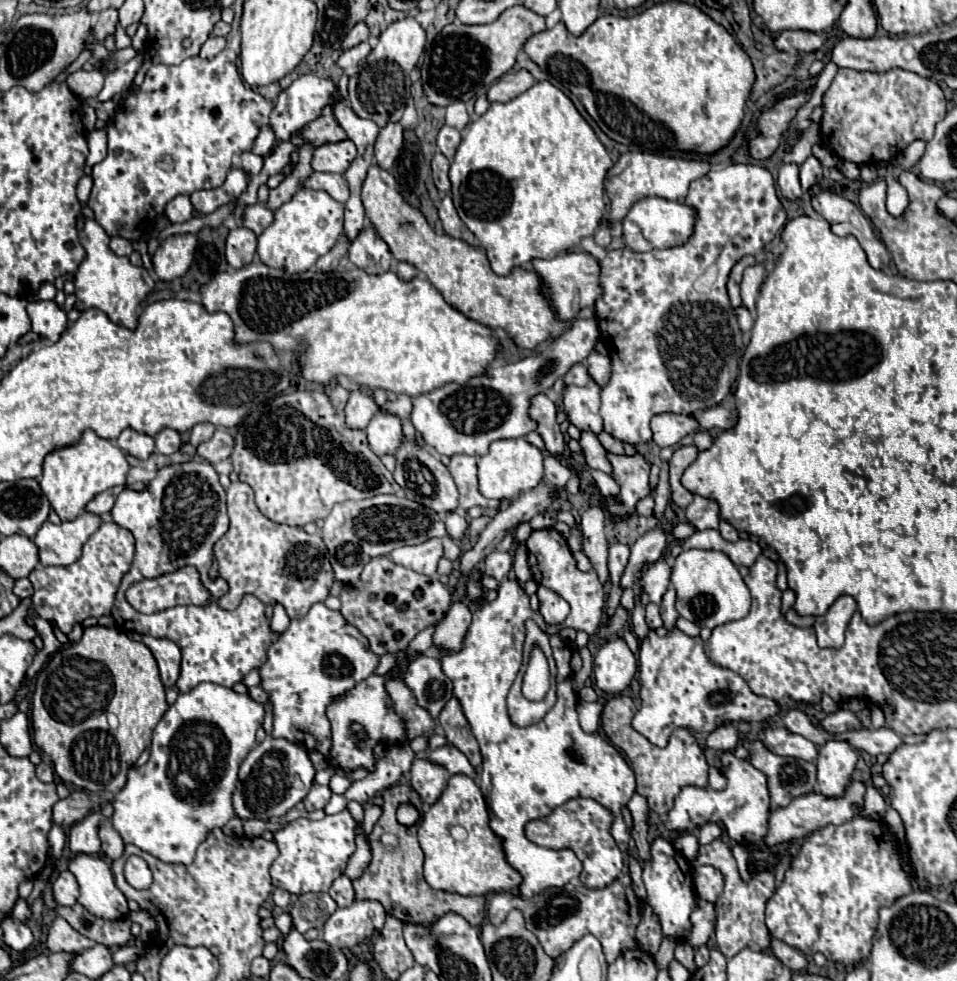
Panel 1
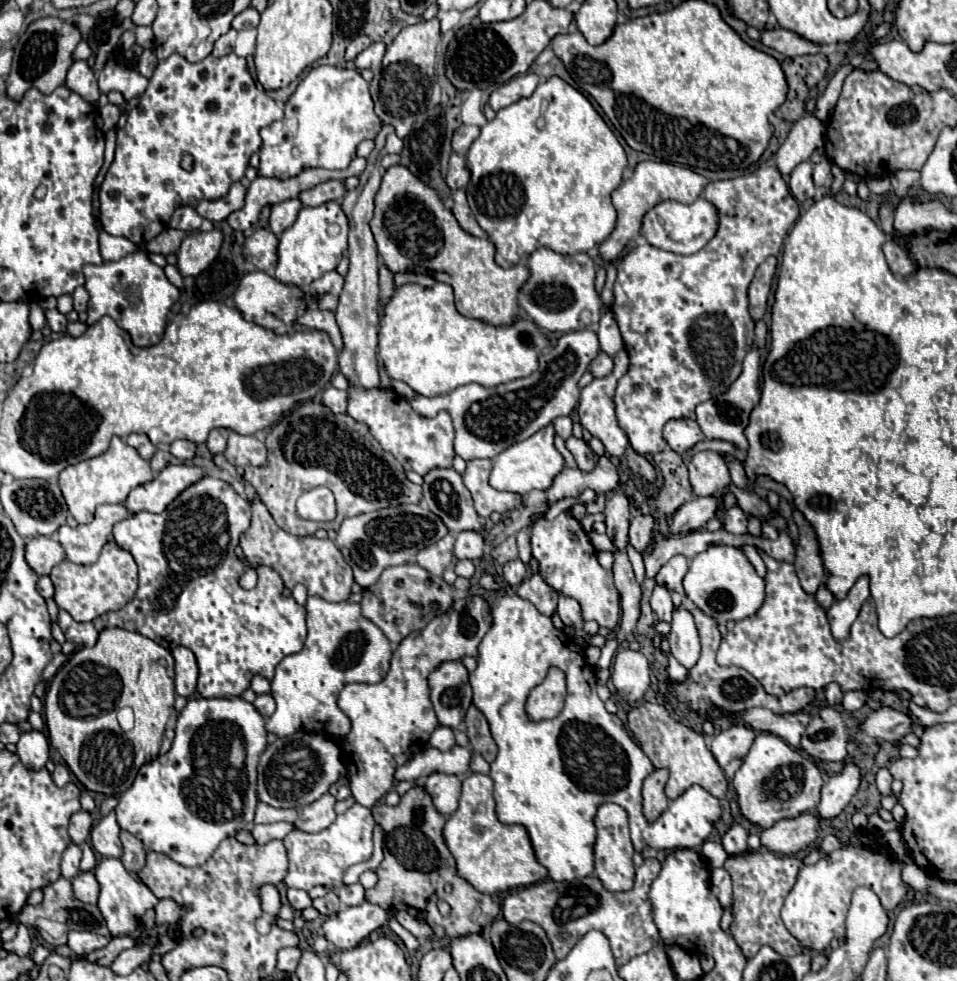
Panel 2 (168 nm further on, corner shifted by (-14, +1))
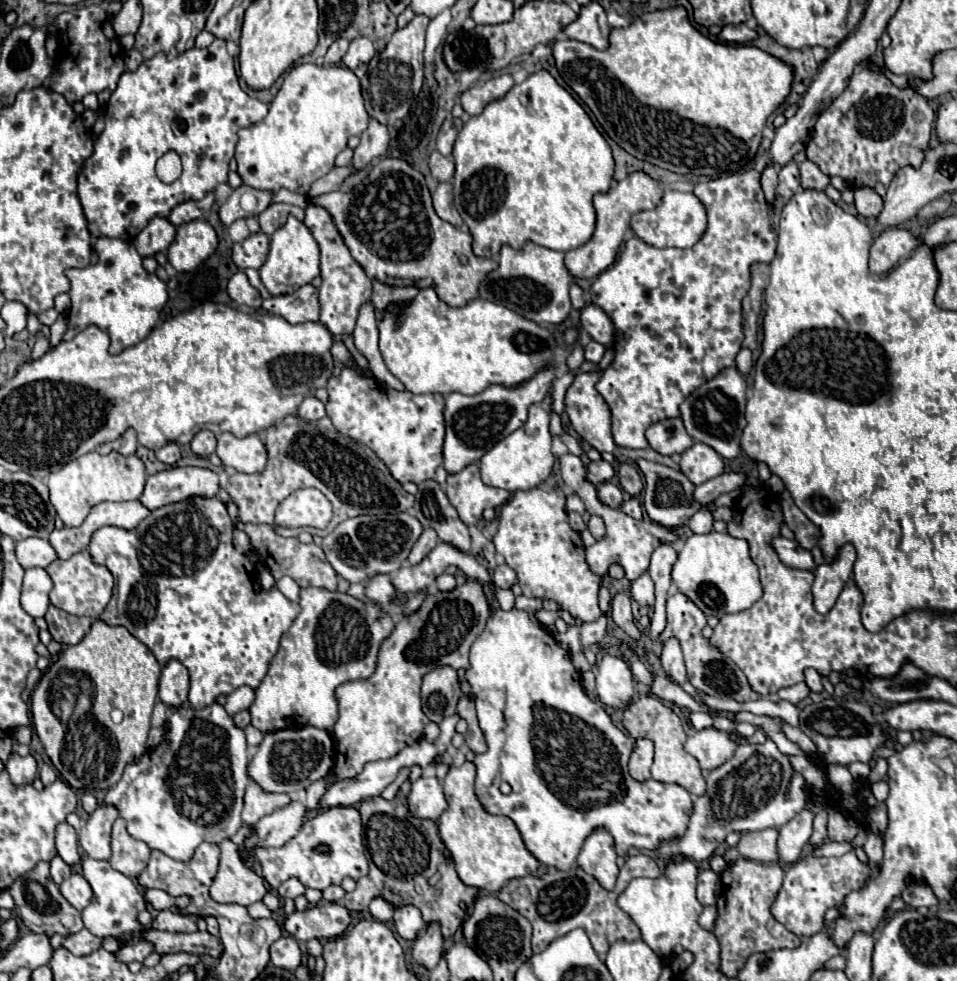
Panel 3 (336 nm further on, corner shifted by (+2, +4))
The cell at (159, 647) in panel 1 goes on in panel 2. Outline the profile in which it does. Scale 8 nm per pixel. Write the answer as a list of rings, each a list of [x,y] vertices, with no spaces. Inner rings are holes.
[[[178,646],[172,650],[172,656],[176,660],[176,692],[180,696],[194,696],[196,692],[196,680],[198,680],[198,666],[192,650]]]

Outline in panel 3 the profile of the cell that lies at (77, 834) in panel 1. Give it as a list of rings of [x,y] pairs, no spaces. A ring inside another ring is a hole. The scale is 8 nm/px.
[[[100,805],[86,821],[80,831],[80,845],[92,859],[110,857],[110,831],[112,823],[120,817],[118,809],[112,805]]]

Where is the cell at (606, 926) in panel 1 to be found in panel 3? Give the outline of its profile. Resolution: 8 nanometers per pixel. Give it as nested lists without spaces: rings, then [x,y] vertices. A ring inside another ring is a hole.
[[[638,855],[638,857],[628,857],[626,865],[620,869],[618,875],[618,883],[614,891],[606,891],[600,887],[600,883],[584,873],[580,867],[570,869],[570,871],[558,871],[558,869],[550,869],[542,875],[528,875],[522,879],[512,879],[508,881],[500,891],[498,891],[498,899],[512,905],[518,913],[522,913],[530,923],[532,923],[532,951],[534,953],[542,953],[554,939],[570,933],[572,929],[584,929],[586,935],[590,937],[590,943],[594,947],[594,951],[604,957],[608,947],[618,941],[618,939],[626,939],[626,941],[634,941],[640,939],[640,929],[632,923],[632,919],[618,907],[616,899],[618,895],[626,889],[626,885],[634,879],[634,877],[650,877],[656,879],[660,877],[660,867],[658,863],[648,857],[648,855]]]

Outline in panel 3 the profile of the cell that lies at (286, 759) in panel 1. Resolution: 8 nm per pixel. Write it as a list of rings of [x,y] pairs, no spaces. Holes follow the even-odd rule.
[[[300,727],[300,729],[282,729],[274,733],[266,733],[258,753],[250,759],[248,775],[270,793],[292,793],[298,789],[306,789],[312,781],[328,777],[334,765],[334,741],[328,731],[316,727]]]

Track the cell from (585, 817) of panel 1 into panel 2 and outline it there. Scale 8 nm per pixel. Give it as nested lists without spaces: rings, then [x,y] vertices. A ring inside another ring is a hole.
[[[600,804],[594,816],[596,824],[596,844],[594,844],[594,870],[596,876],[602,880],[606,890],[630,890],[634,884],[635,869],[632,864],[634,846],[630,842],[630,828],[628,828],[628,812],[618,804]]]

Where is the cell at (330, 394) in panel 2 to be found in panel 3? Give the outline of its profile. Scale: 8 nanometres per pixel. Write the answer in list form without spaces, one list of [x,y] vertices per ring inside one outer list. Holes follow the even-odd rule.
[[[306,397],[298,409],[298,417],[304,421],[318,421],[326,415],[324,411],[324,403],[316,397]]]

